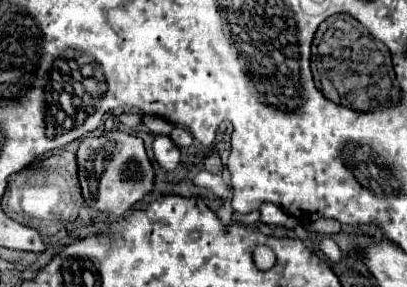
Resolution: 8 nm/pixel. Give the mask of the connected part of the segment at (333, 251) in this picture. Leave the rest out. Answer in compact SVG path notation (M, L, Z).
M322 238L322 240L320 240L320 248L322 248L322 252L324 252L334 264L338 264L338 262L342 260L342 252L340 252L340 248L334 244L332 238Z

